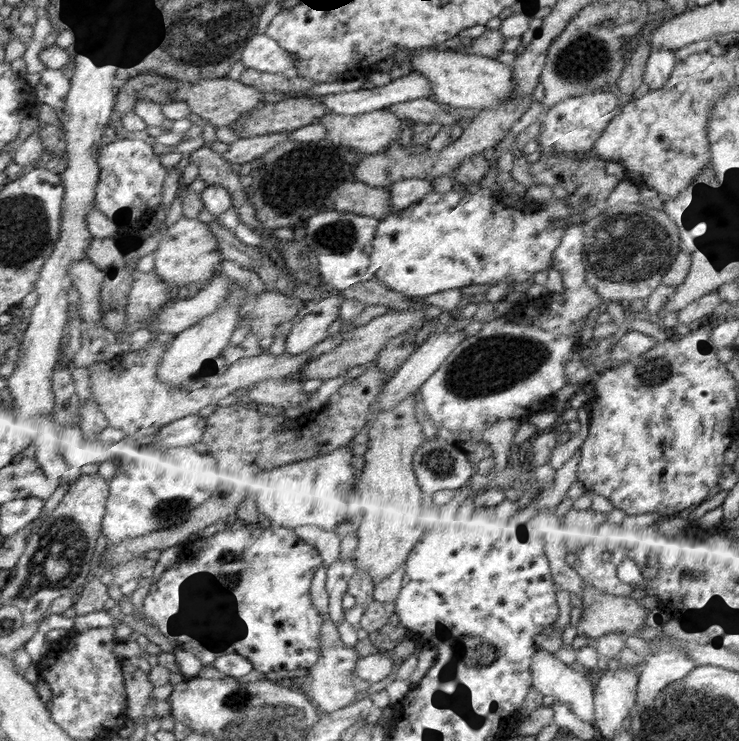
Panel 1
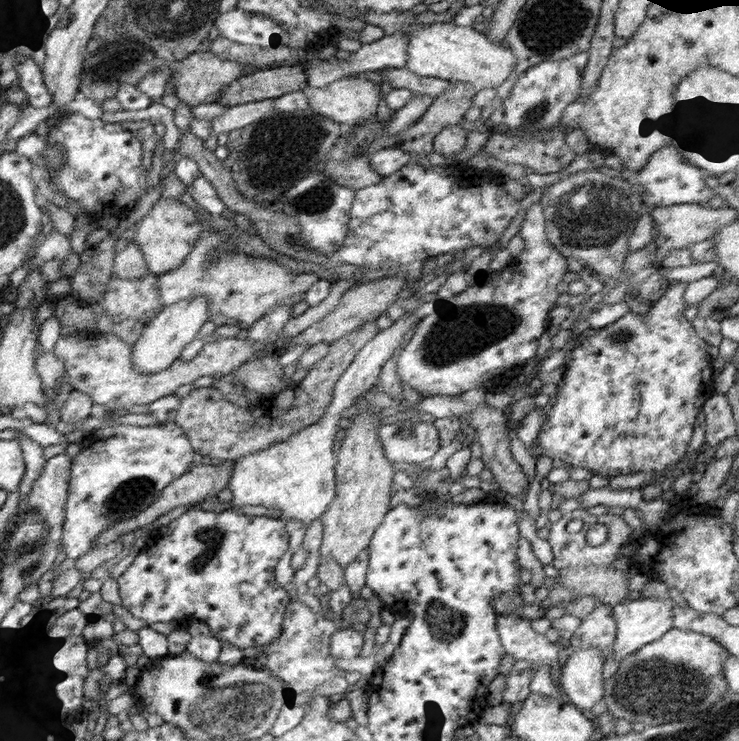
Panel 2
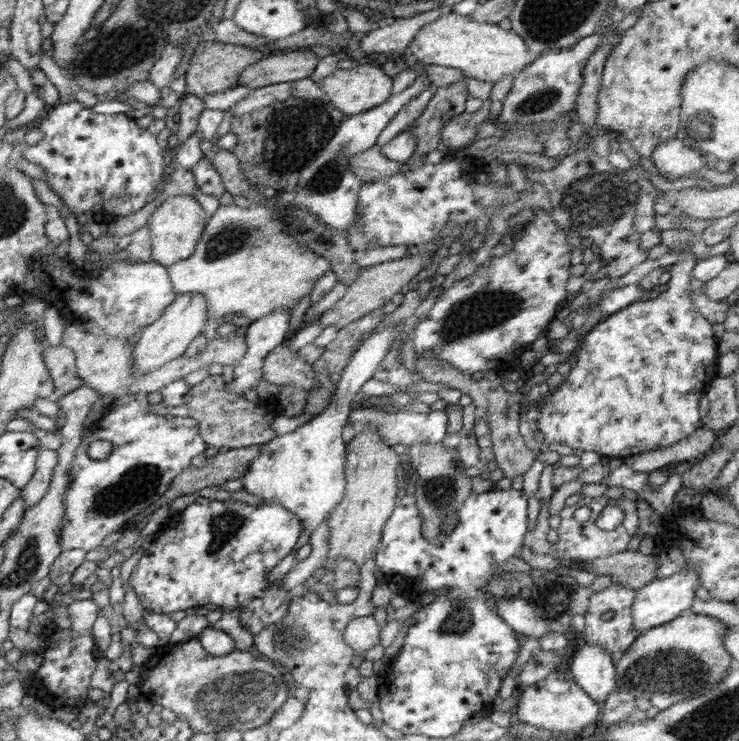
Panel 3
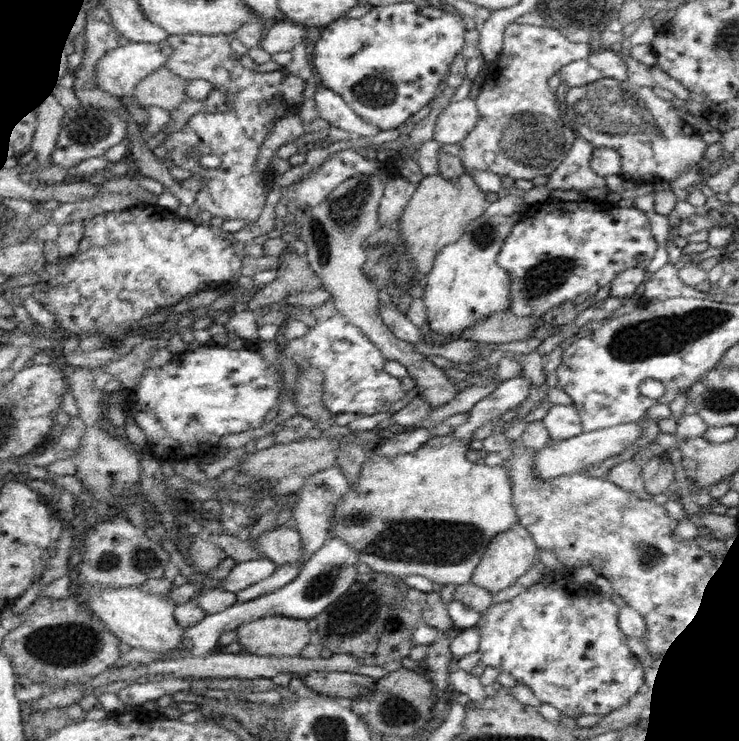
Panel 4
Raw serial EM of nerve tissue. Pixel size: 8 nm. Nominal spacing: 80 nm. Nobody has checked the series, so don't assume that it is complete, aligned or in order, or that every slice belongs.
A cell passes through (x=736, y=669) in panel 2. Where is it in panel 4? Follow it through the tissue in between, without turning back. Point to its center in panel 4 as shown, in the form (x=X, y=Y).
(x=125, y=12)

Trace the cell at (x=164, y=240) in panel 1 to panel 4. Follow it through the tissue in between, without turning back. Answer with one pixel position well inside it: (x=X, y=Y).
(x=509, y=553)

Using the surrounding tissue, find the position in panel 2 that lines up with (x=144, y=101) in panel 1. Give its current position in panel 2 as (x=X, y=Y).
(x=115, y=79)

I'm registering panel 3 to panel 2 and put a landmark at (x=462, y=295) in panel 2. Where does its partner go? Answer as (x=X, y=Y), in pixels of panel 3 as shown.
(x=469, y=281)

